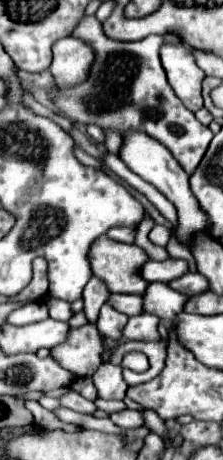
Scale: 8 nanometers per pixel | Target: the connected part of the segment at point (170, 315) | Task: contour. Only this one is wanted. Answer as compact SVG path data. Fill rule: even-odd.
M150 283L144 299L146 299L146 313L154 313L164 323L168 323L182 313L190 297L174 291L168 283Z

